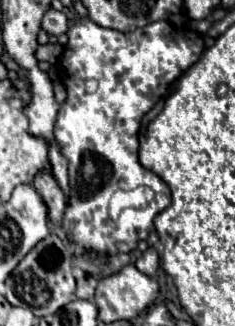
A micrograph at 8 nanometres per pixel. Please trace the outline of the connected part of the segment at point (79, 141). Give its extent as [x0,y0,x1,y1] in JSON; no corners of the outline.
[55,18,203,254]

